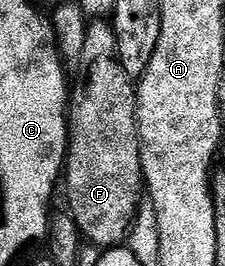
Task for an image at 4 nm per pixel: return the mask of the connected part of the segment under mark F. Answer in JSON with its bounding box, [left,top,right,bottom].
[66,18,146,250]

